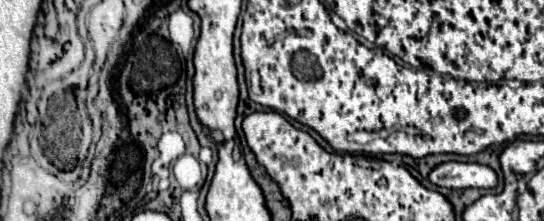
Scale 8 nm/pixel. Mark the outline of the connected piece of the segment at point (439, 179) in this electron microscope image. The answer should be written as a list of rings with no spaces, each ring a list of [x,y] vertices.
[[[443,162],[429,172],[429,182],[443,188],[495,188],[497,174],[483,164]]]

